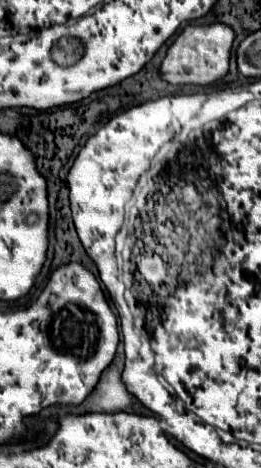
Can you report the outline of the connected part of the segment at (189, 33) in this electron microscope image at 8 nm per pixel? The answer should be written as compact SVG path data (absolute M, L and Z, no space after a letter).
M213 22L213 24L187 24L183 32L169 46L167 56L161 64L161 76L169 84L211 84L223 78L229 72L229 60L233 50L235 30L229 24Z

